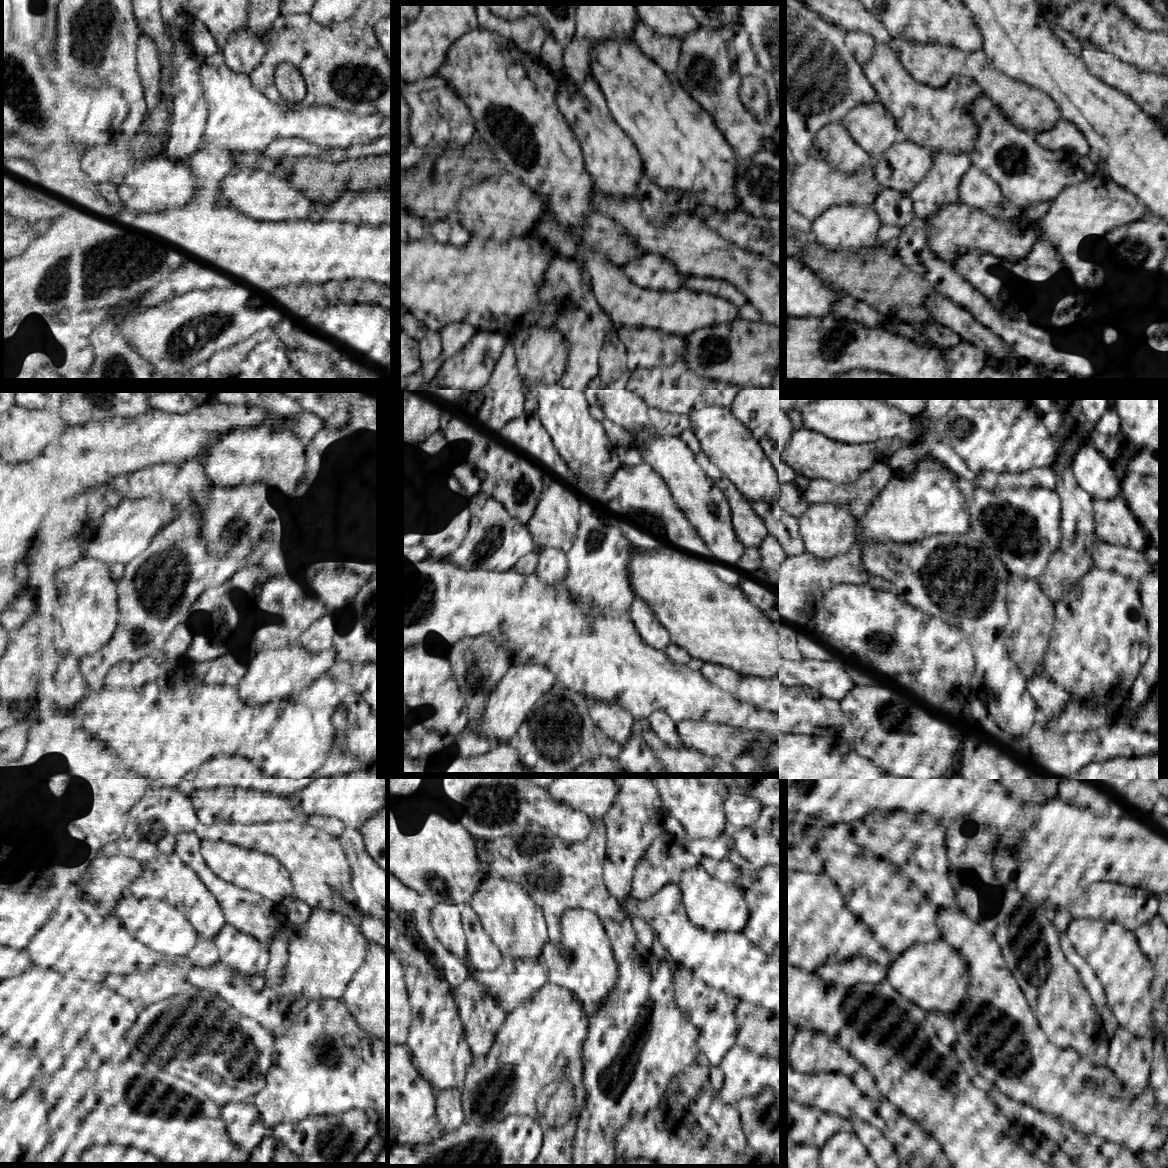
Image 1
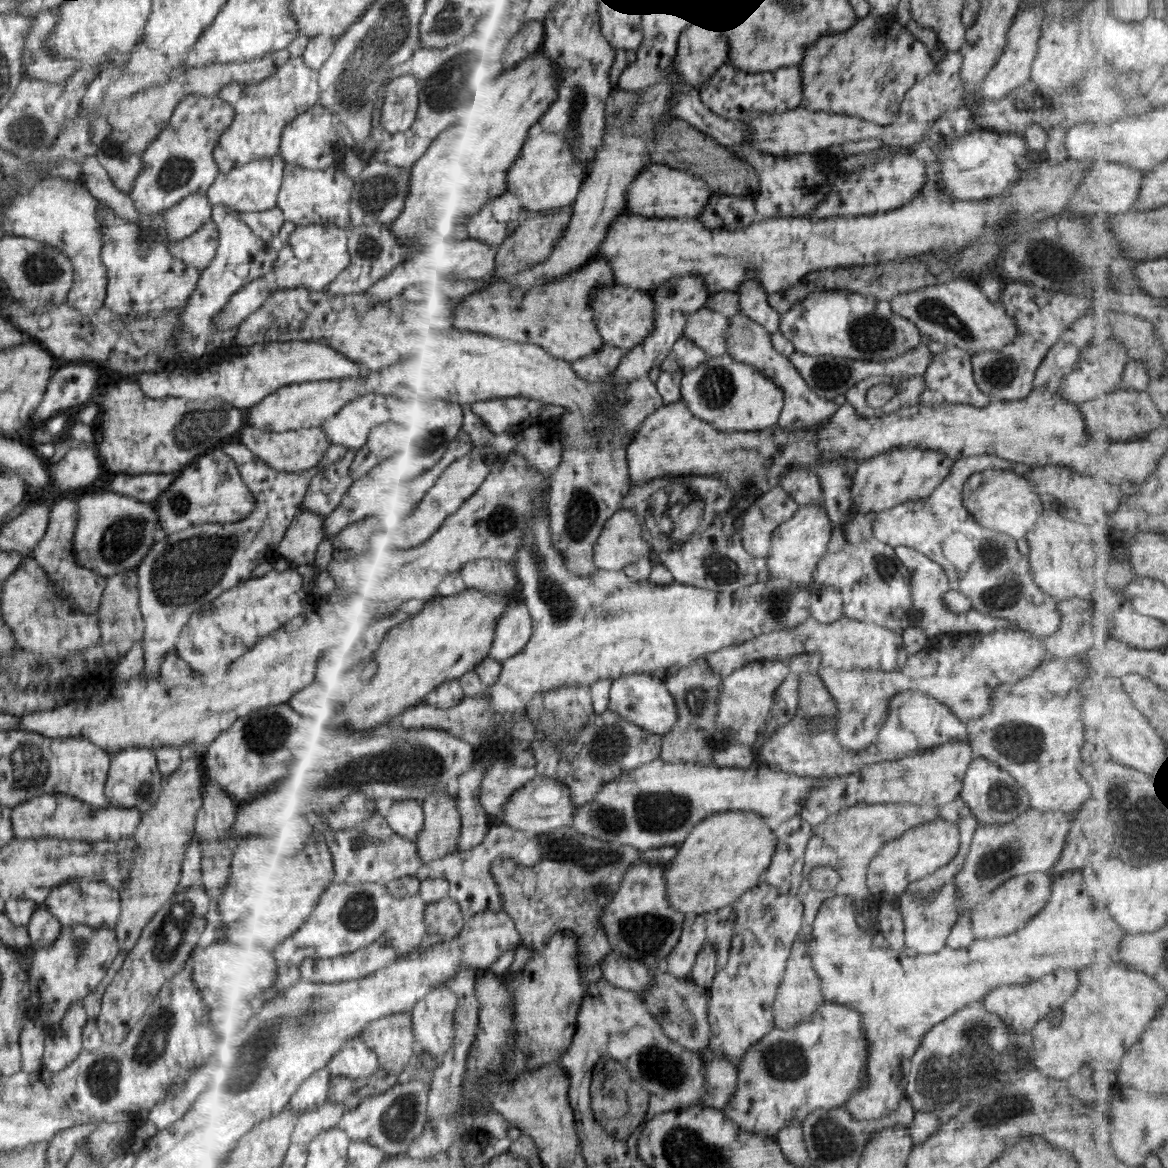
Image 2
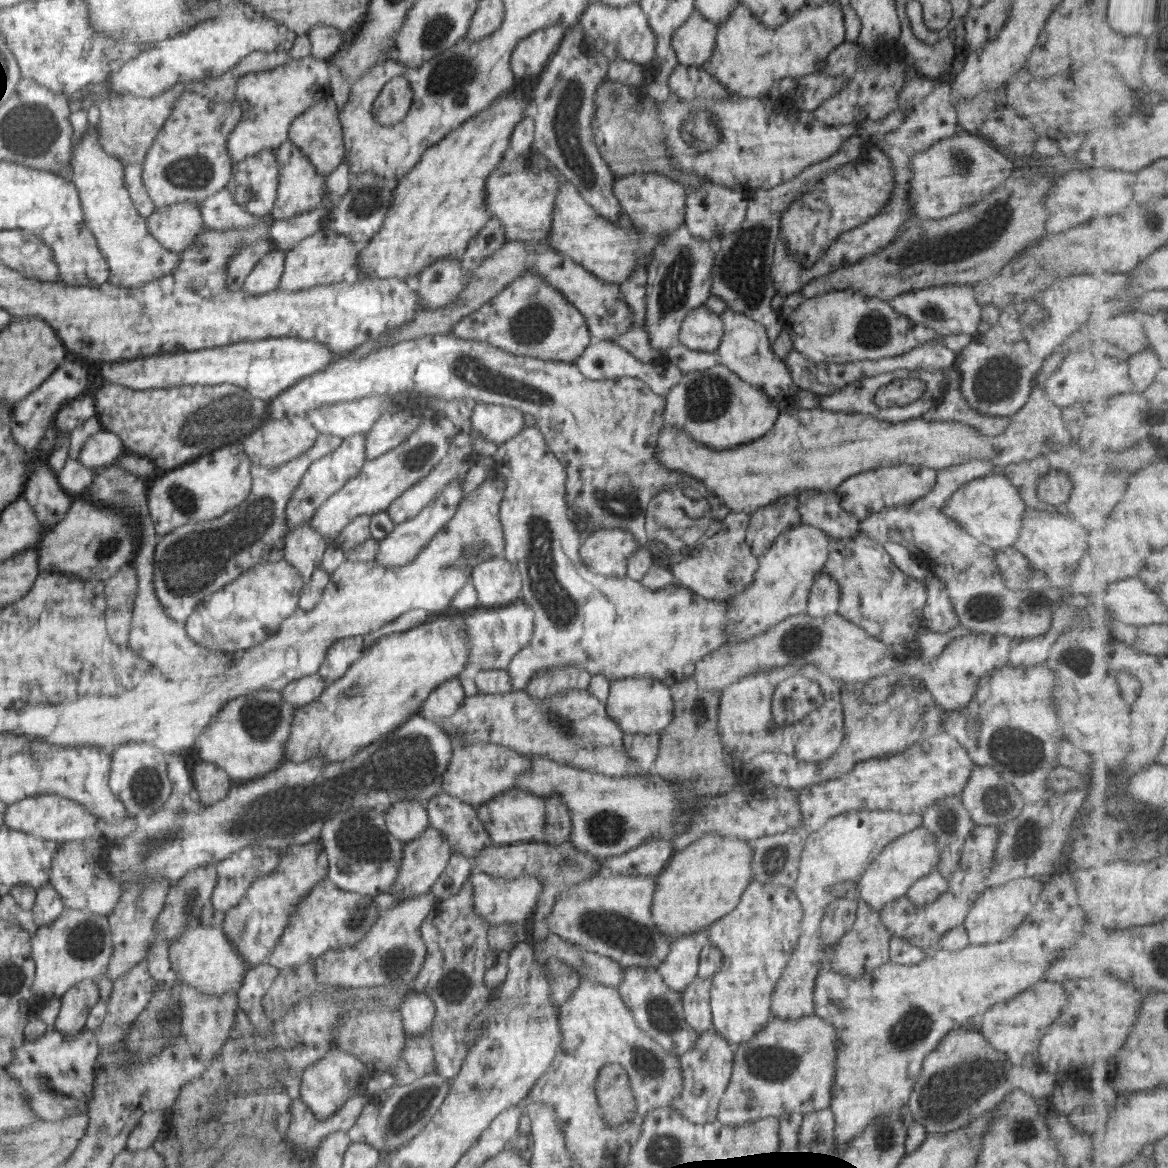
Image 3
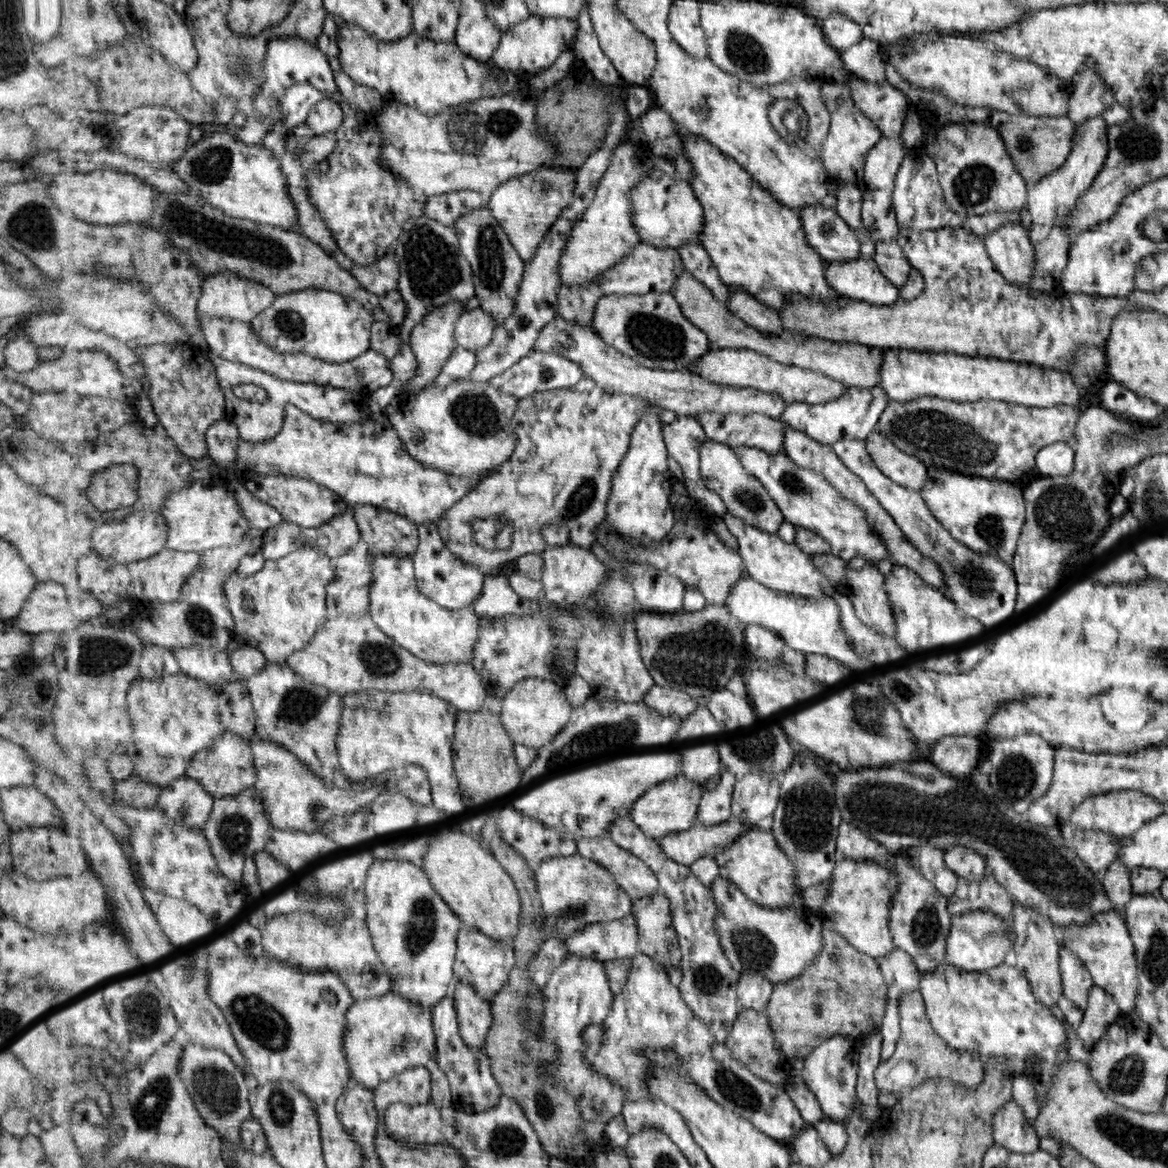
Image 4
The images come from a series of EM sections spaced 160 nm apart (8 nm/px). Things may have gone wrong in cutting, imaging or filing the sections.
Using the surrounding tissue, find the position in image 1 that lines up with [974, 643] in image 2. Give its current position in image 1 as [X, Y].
[172, 683]

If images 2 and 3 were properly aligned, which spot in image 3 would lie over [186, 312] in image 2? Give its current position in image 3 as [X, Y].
[188, 305]

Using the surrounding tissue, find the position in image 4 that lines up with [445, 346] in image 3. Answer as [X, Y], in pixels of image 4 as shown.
[725, 353]

